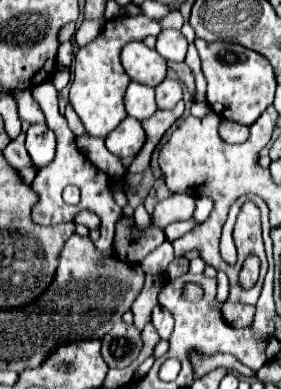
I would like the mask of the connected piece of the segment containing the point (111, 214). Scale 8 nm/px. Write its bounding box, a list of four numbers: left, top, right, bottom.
[31,82,121,252]

